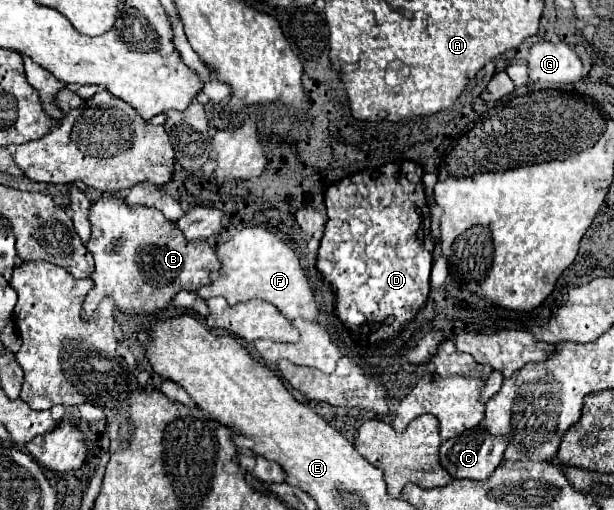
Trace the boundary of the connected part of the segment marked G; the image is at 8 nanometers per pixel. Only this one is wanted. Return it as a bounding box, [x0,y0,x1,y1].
[527,42,583,88]

